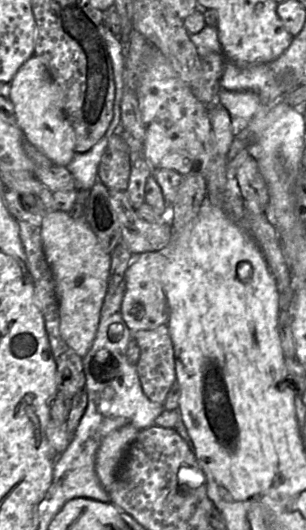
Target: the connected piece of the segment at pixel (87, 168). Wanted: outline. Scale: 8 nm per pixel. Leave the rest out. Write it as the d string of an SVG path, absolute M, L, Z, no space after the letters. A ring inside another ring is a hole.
M105 134L92 148L84 153L75 153L67 168L72 173L77 182L75 190L88 191L92 188L98 180L98 166L105 150L109 137Z

